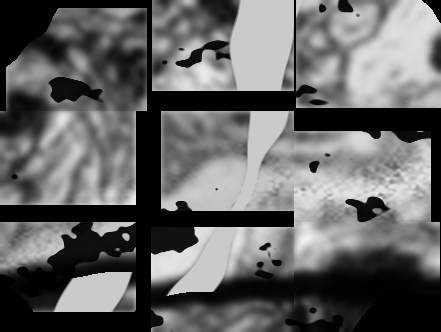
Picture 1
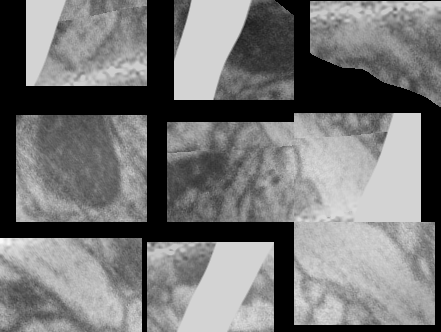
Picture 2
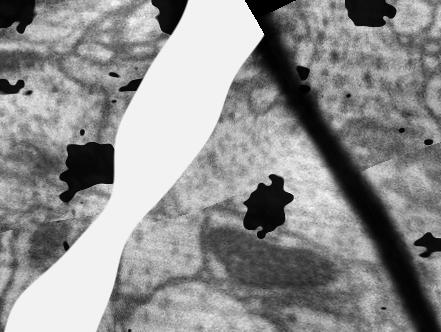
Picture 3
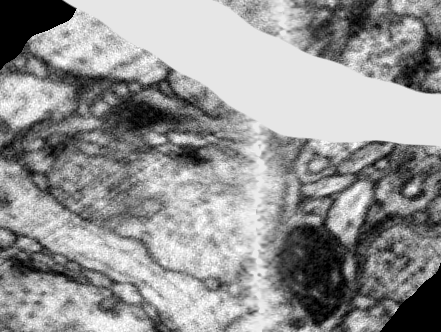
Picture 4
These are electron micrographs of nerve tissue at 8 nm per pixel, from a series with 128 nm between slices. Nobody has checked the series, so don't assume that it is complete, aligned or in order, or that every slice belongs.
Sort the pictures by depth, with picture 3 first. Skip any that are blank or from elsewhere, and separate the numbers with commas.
3, 4, 2, 1

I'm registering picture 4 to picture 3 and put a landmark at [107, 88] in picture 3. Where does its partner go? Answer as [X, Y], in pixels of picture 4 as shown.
[307, 174]

